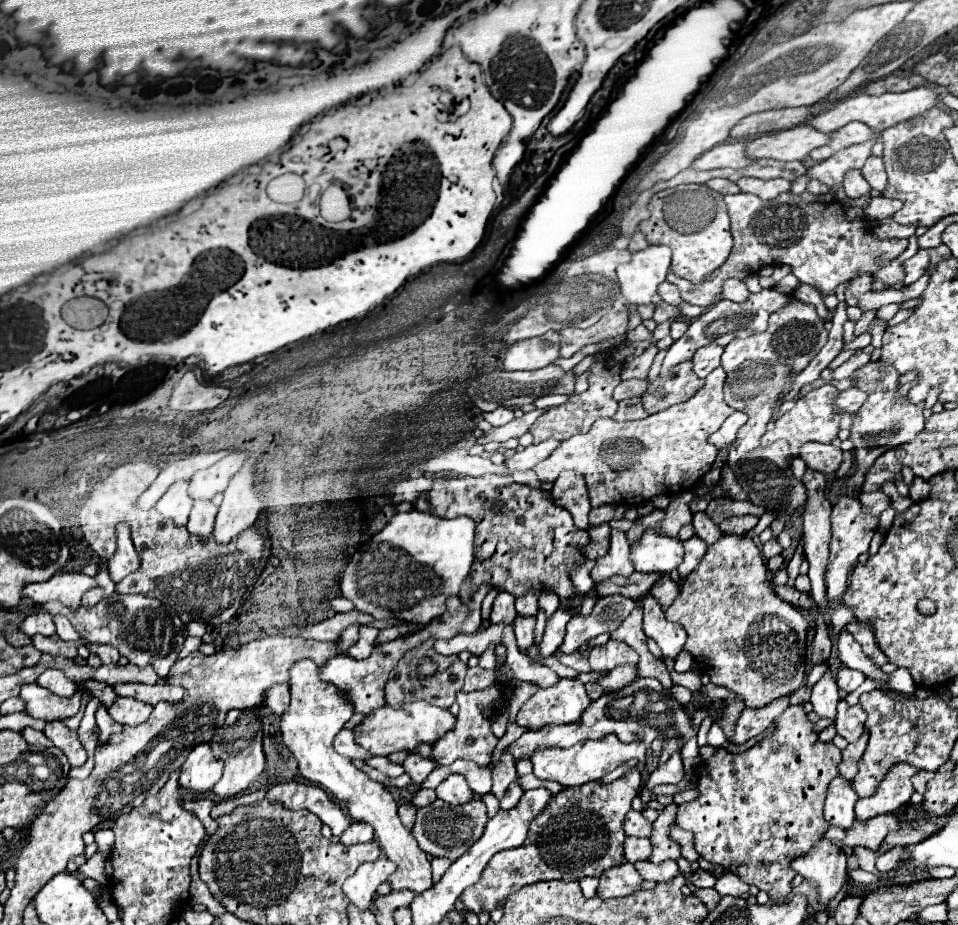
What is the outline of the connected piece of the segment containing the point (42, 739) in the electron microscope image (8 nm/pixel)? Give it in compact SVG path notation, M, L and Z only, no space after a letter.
M26 727L26 729L22 731L22 737L24 737L30 745L42 745L42 747L50 747L50 745L52 745L50 739L48 739L42 731L36 731L36 729L30 729L30 727Z

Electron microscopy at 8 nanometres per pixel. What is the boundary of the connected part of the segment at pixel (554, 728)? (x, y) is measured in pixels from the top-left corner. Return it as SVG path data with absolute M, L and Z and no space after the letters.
M638 677L634 683L626 685L624 689L616 691L614 695L602 695L600 699L592 701L590 707L586 709L586 715L580 719L580 723L570 723L570 725L546 725L538 731L526 731L518 741L514 741L508 749L514 755L514 759L522 757L532 757L536 747L572 747L578 741L584 739L600 739L604 733L614 733L618 735L620 741L632 743L632 741L642 741L646 745L646 755L652 755L652 741L660 739L662 741L662 753L658 757L658 767L662 767L672 753L676 753L688 739L696 737L700 723L706 717L716 719L716 711L722 707L722 703L710 703L702 701L700 705L694 707L692 715L688 715L686 705L674 699L670 691L664 691L658 679L646 679Z

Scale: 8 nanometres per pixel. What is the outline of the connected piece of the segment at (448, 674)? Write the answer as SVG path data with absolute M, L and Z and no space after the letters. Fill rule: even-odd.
M432 639L422 643L420 647L408 651L400 661L398 665L392 669L392 675L388 677L388 683L386 683L386 703L392 705L392 707L400 707L402 703L408 703L408 701L418 701L418 699L426 699L430 701L432 705L440 705L440 707L450 707L454 701L456 701L456 693L462 689L464 685L464 673L466 673L466 665L456 657L444 657L444 655L438 655L436 651L432 651ZM422 657L430 657L438 669L434 675L430 675L428 679L420 679L420 671L418 671L418 661Z

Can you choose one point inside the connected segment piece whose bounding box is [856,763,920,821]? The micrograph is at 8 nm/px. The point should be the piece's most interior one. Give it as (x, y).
(896, 788)

